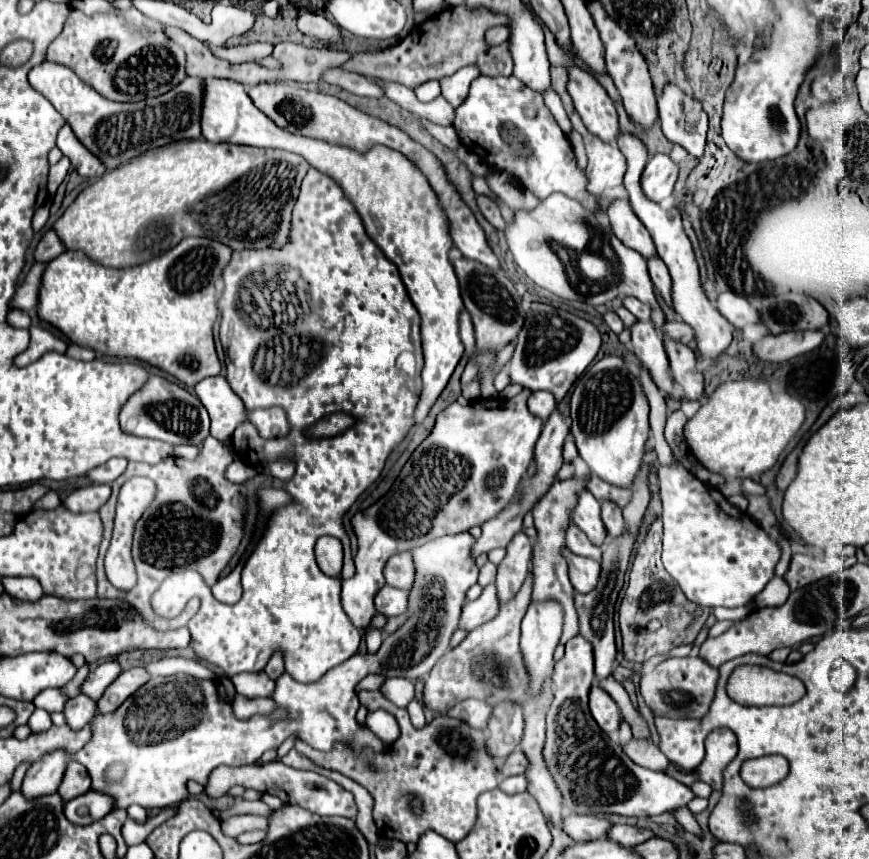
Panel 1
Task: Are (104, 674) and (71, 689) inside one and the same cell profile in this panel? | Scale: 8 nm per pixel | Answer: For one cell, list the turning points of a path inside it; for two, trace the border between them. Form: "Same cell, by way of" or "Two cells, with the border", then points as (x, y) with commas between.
Two cells, with the border (81, 693), (82, 686), (84, 685), (84, 682), (86, 682), (86, 680), (88, 679), (89, 672)

